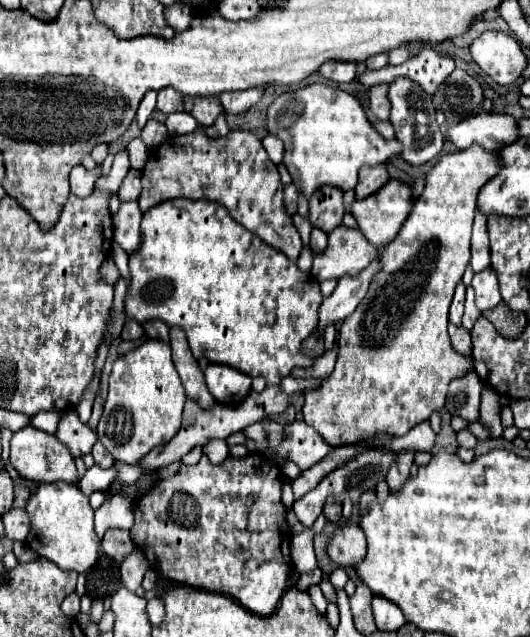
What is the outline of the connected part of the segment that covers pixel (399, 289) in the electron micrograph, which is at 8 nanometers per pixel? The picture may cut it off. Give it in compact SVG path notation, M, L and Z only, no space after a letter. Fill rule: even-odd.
M470 146L466 150L458 150L454 154L446 154L442 156L426 174L426 186L422 196L416 200L416 204L412 206L406 222L402 224L398 236L384 248L382 252L382 270L376 274L376 278L370 284L368 294L364 296L364 300L360 302L360 306L354 310L352 316L348 316L342 322L340 328L340 338L338 338L338 358L336 358L336 368L334 372L328 376L328 380L322 384L322 388L318 390L308 390L304 392L304 406L302 406L302 414L304 414L304 422L308 426L312 426L328 444L332 444L332 448L336 446L348 446L348 444L358 444L362 440L374 438L374 436L404 436L410 428L414 428L416 424L424 422L430 418L432 412L440 410L444 406L446 400L446 390L448 390L448 382L452 378L460 378L464 374L468 374L472 370L472 358L464 358L462 354L456 354L448 342L448 308L452 302L452 294L456 284L462 280L462 274L468 266L470 260L470 234L472 234L472 220L474 220L474 210L476 210L476 200L478 200L478 192L480 188L498 174L502 162L500 162L500 150L484 150L482 146Z

